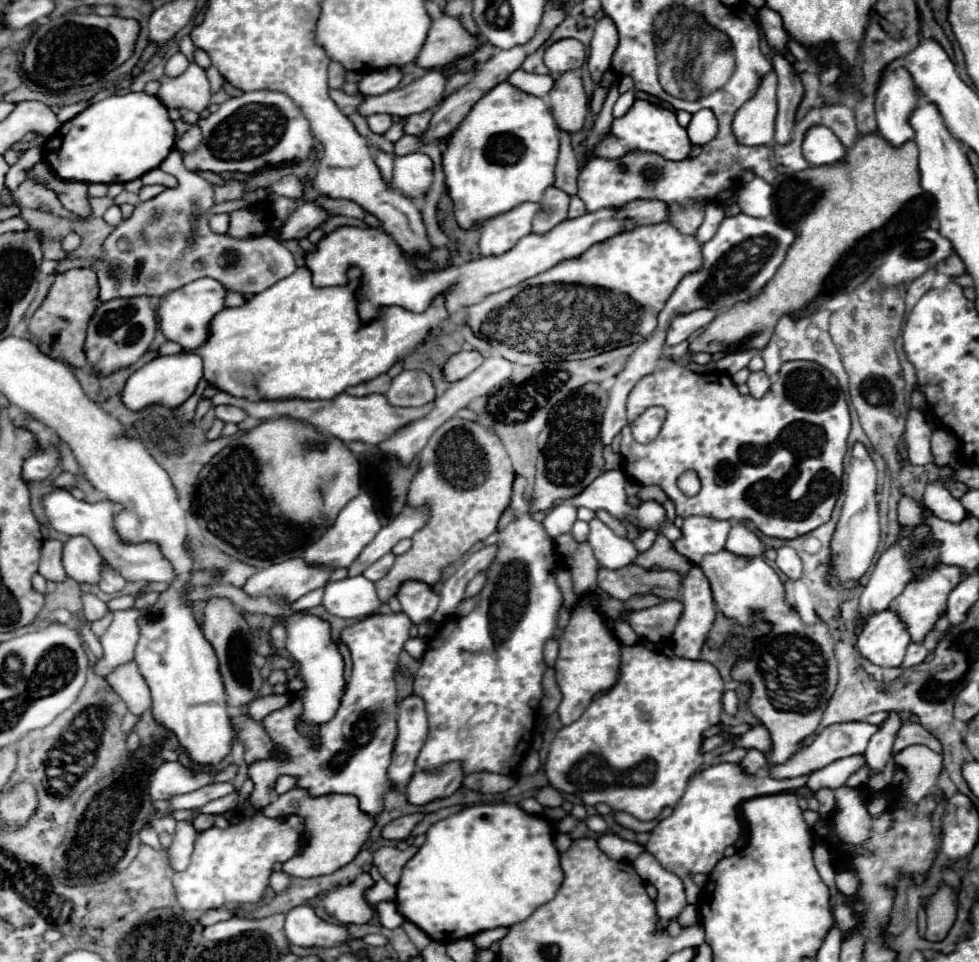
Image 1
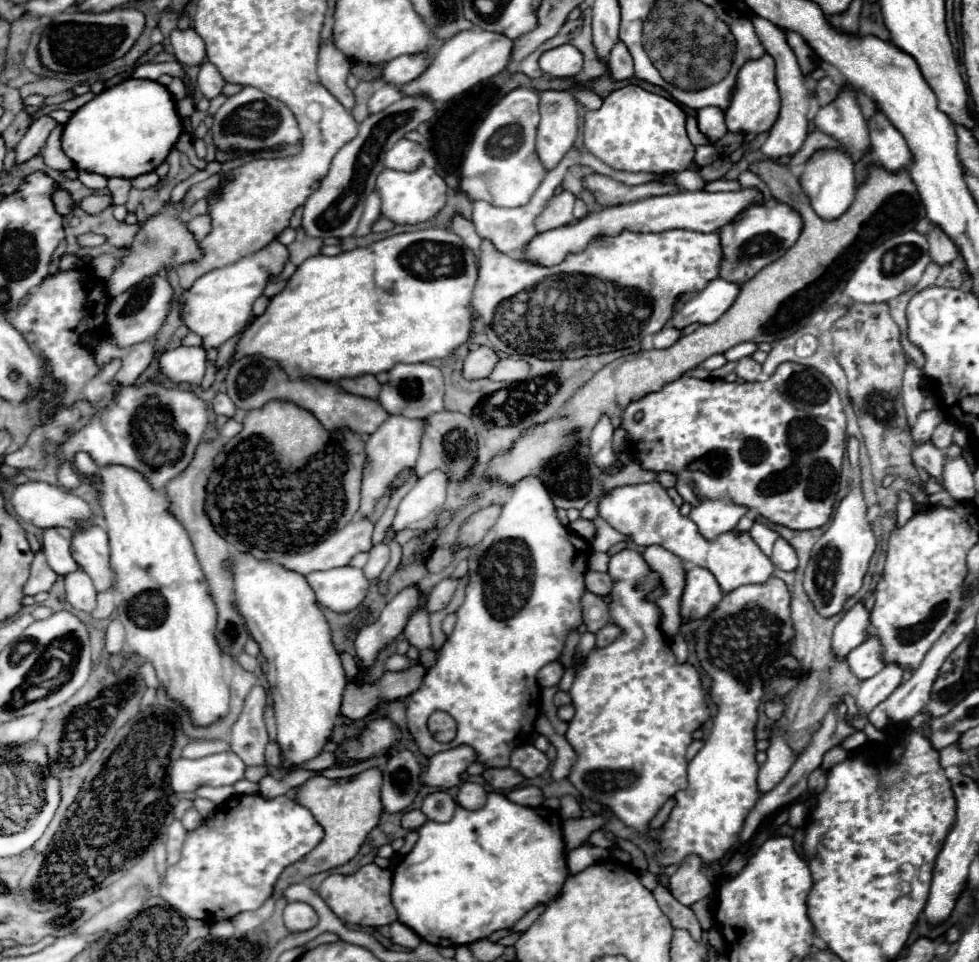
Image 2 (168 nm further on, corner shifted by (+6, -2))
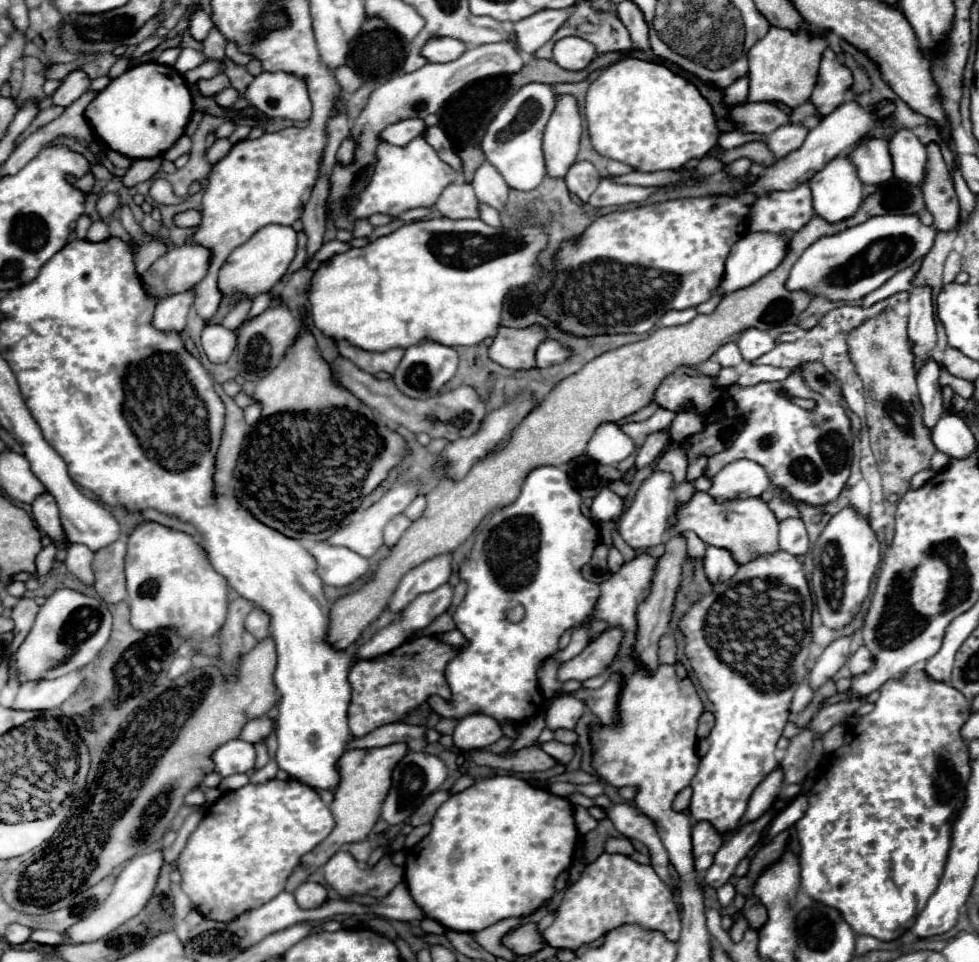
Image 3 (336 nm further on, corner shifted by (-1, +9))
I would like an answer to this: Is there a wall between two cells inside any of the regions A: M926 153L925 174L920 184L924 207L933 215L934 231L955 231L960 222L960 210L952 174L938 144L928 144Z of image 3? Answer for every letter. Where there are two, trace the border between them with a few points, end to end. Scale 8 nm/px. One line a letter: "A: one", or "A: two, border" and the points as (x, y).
A: one

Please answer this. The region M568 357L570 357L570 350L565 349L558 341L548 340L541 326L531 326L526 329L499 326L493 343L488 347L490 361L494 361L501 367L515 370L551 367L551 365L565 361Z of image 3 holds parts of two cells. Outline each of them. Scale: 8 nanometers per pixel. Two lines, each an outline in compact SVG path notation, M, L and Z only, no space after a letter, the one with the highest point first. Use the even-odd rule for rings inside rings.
M499 326L493 343L488 347L488 358L508 369L536 368L535 349L546 339L541 326L526 329Z
M546 339L539 343L534 357L536 368L546 368L568 359L570 350L565 349L558 341Z

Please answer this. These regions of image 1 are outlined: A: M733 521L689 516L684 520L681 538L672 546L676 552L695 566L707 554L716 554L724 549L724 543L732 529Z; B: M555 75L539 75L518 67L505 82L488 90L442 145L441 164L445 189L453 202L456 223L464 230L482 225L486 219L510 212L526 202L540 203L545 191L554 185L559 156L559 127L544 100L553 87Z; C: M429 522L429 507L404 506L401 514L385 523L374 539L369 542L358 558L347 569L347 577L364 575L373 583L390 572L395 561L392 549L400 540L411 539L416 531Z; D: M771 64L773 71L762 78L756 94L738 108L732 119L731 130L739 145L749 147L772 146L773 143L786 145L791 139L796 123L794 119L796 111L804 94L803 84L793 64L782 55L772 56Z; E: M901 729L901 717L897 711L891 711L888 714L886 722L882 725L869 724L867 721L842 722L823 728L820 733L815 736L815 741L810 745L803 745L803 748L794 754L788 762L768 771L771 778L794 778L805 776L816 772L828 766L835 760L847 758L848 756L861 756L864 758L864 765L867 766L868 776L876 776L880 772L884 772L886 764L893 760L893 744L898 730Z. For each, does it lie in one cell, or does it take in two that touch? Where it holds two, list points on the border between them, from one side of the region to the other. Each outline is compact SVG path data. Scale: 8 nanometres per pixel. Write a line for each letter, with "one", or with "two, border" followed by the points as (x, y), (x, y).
A: one
B: two, border (505, 82), (507, 81), (527, 93), (543, 98)
C: two, border (391, 551), (374, 561), (363, 574)
D: two, border (773, 70), (776, 76), (776, 114), (774, 118), (773, 142)
E: two, border (879, 725), (869, 738), (863, 755)

